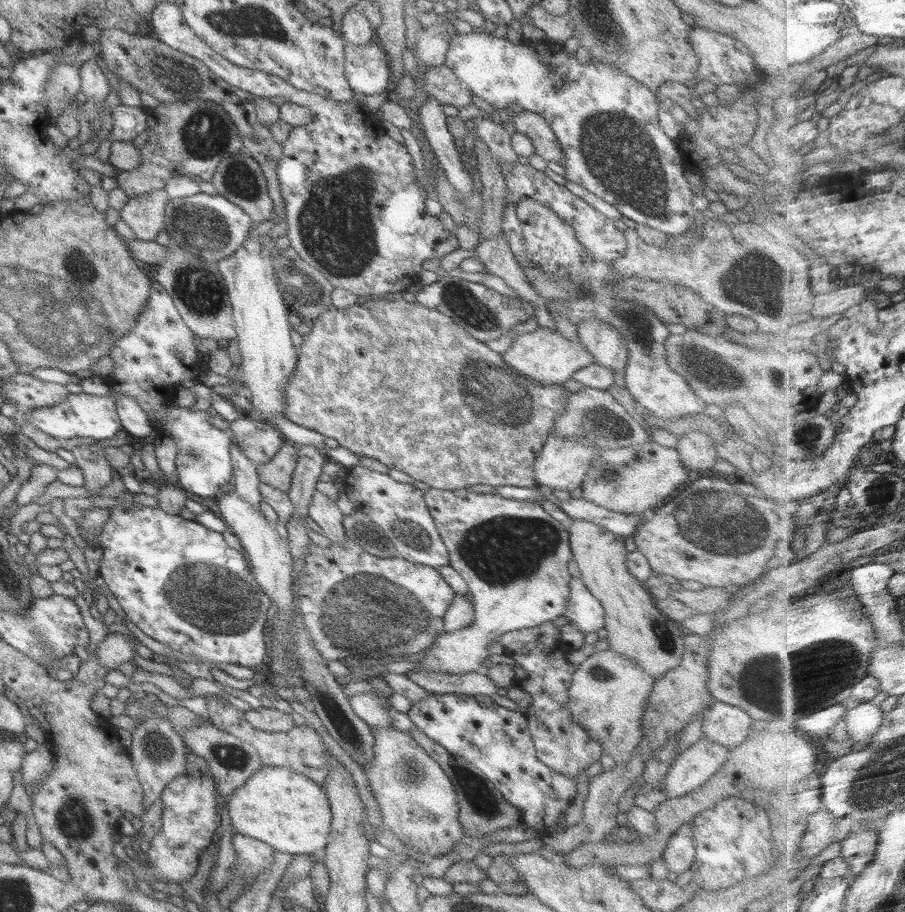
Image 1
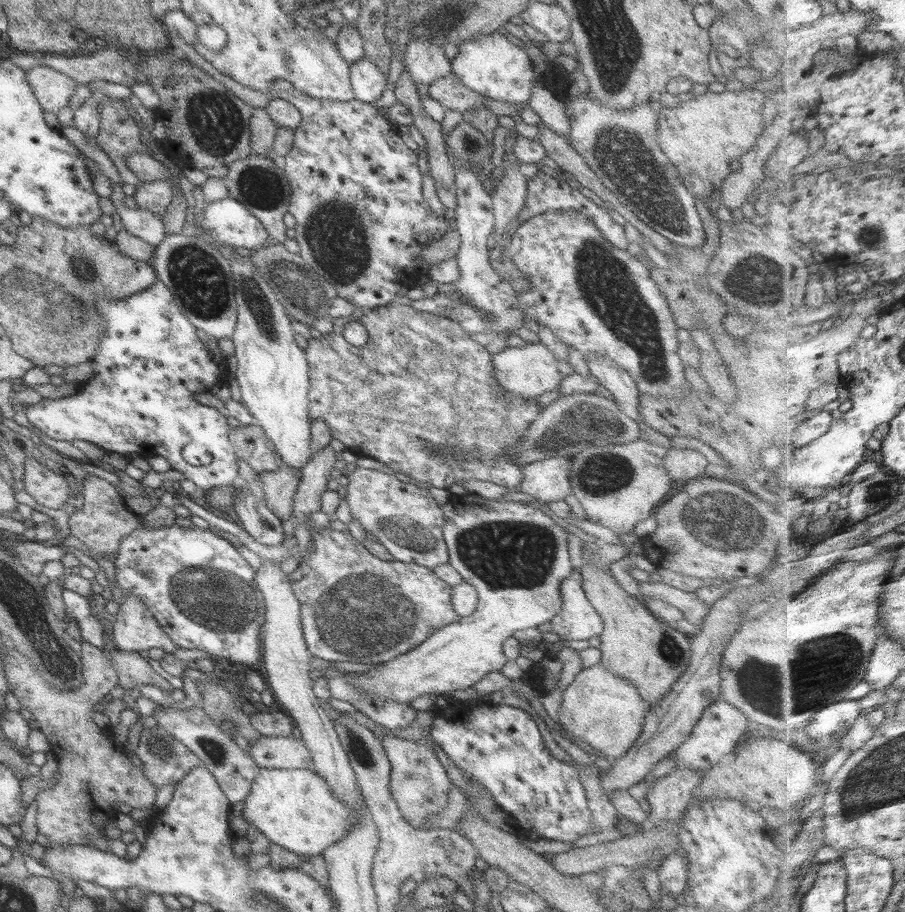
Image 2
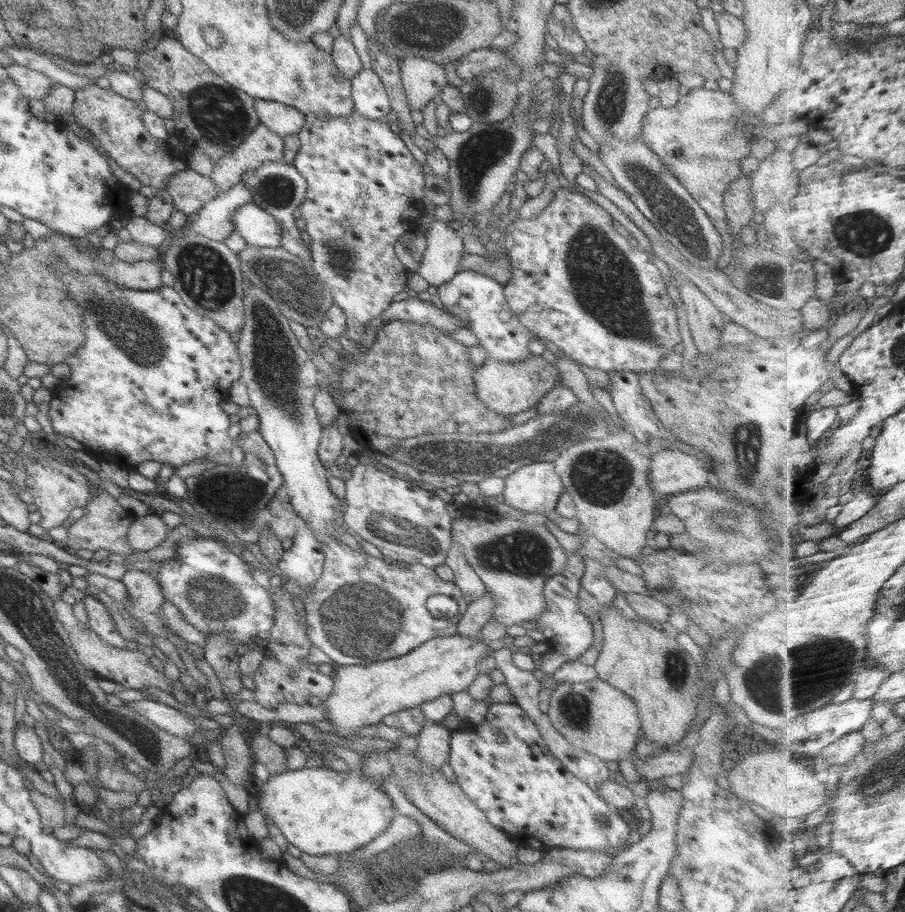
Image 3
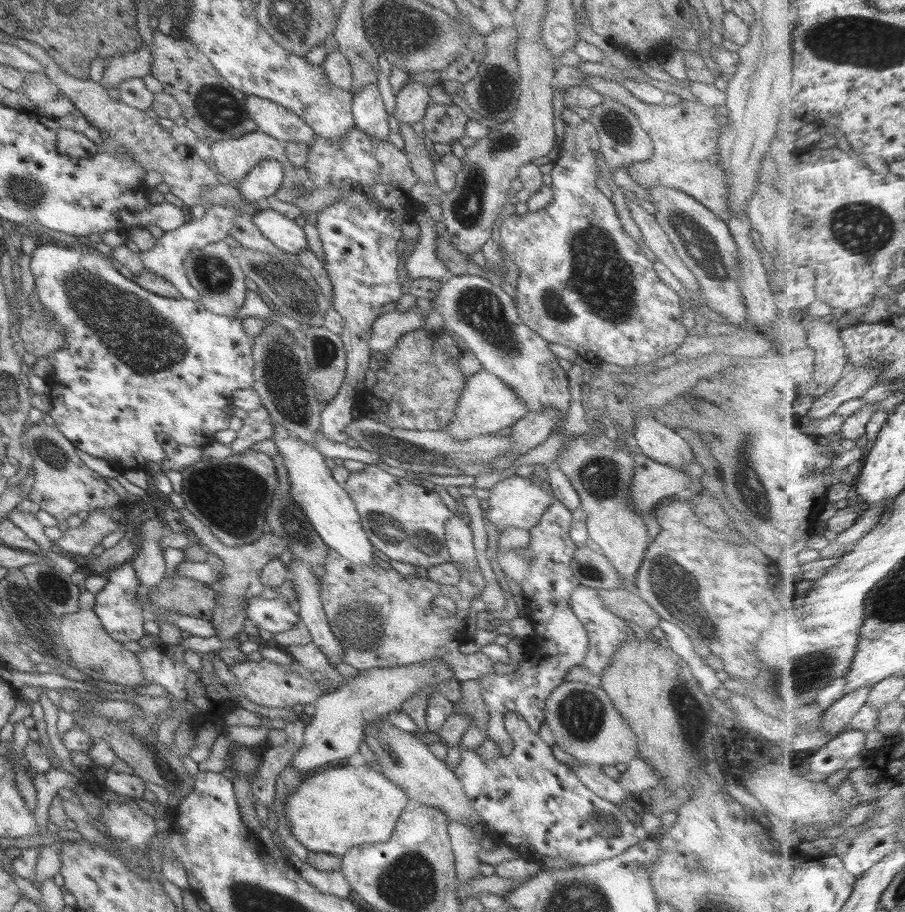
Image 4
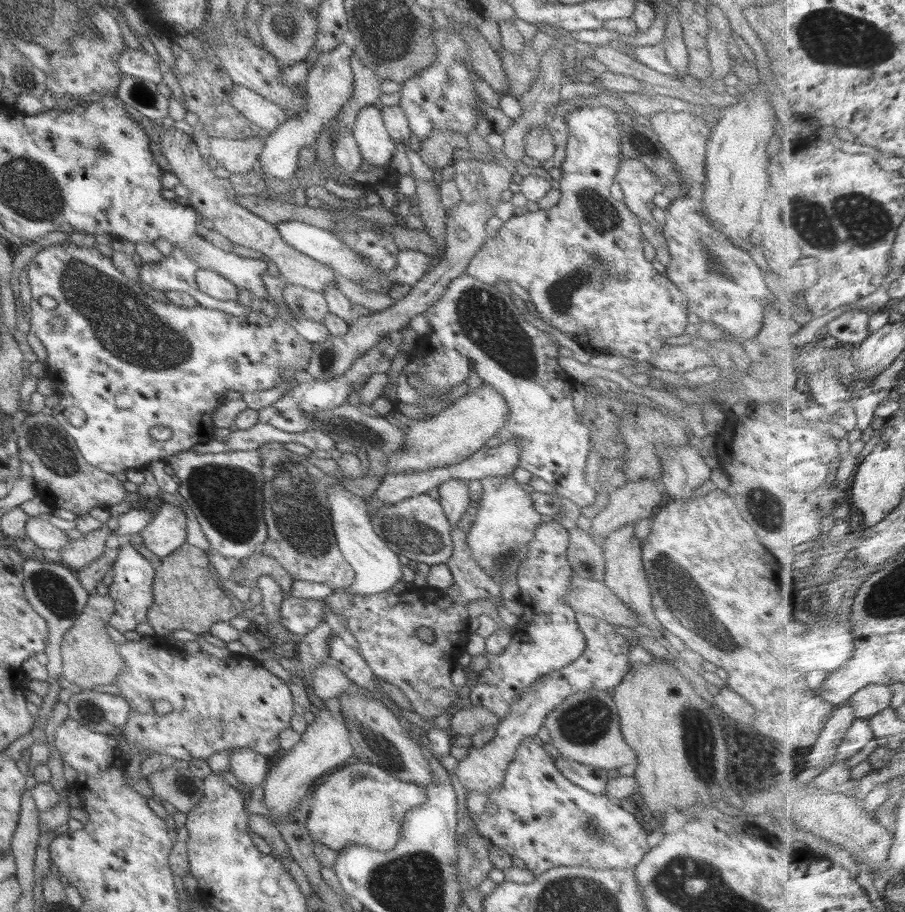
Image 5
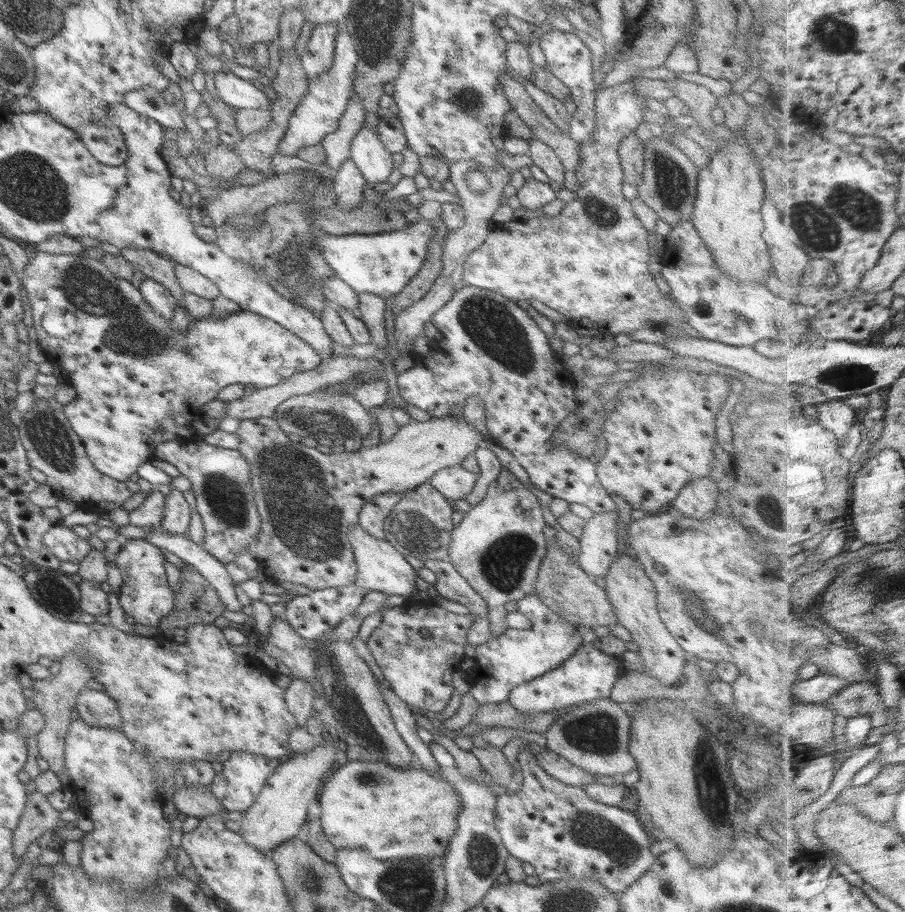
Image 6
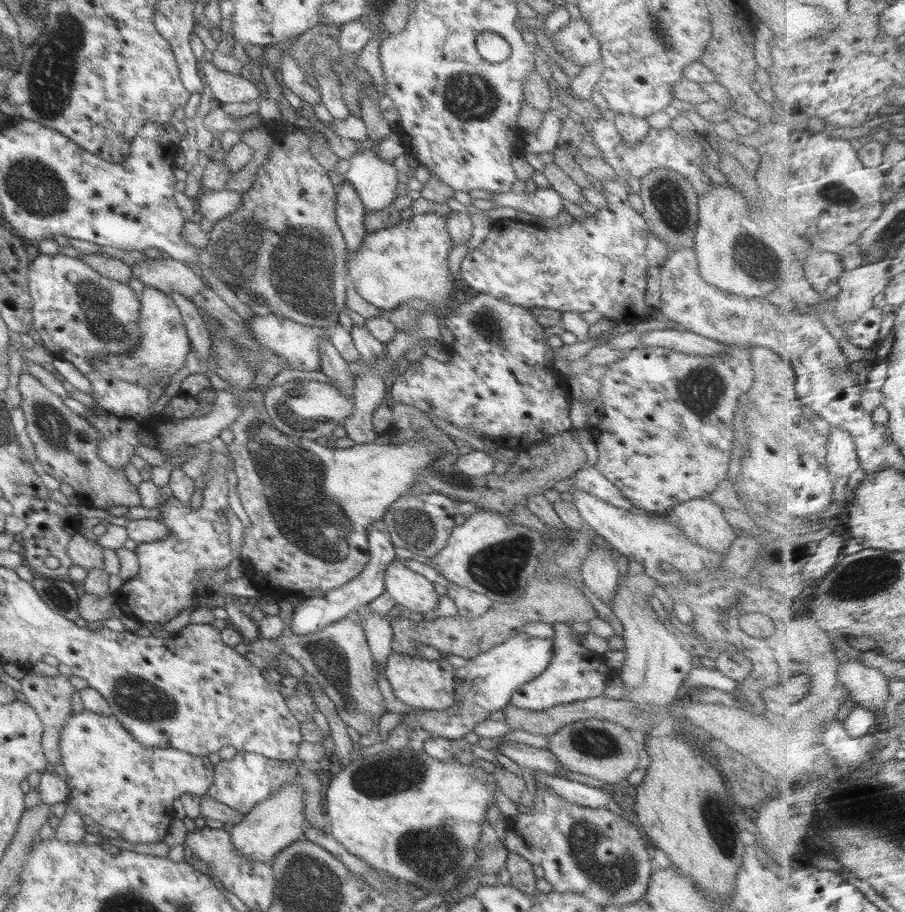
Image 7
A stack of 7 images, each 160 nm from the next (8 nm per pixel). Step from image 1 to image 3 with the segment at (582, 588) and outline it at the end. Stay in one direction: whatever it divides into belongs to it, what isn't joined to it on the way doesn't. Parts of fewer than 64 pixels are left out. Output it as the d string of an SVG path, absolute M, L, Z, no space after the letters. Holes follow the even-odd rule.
M566 553L566 561L562 571L546 578L543 585L543 601L545 608L541 614L535 617L536 630L543 634L547 649L559 652L567 656L567 660L575 661L577 656L581 656L592 642L591 624L587 617L579 613L577 607L577 592L579 592L579 579L584 571L582 555L577 553Z

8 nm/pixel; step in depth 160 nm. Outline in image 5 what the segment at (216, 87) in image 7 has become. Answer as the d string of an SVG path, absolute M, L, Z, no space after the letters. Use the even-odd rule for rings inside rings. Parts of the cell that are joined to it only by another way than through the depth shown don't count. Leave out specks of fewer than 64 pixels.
M232 83L229 102L244 118L268 134L287 120L288 113L260 94Z

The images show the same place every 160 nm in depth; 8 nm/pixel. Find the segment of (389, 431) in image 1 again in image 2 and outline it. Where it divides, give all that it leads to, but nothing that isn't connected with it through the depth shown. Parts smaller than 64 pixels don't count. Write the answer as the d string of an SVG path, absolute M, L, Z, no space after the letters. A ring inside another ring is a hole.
M393 302L385 306L378 306L373 310L363 311L363 315L359 320L353 320L351 315L336 318L332 321L332 328L331 333L321 334L318 339L312 338L310 340L307 338L307 347L304 348L309 381L306 396L308 400L308 419L310 422L313 419L323 420L324 424L328 426L328 432L331 433L332 438L339 440L345 450L381 462L393 474L401 473L408 476L411 481L425 482L438 489L447 489L451 484L458 484L459 480L481 480L512 490L523 480L523 475L521 475L523 465L517 463L517 455L509 457L507 450L525 432L527 425L534 420L541 410L535 402L537 398L529 398L528 400L518 398L518 396L511 395L506 390L499 388L494 382L494 378L492 378L491 354L484 346L473 341L469 334L463 332L463 329L456 322L435 314L413 310L409 305L396 305ZM351 321L357 321L367 331L367 344L364 344L361 348L347 344L341 336L343 326ZM365 364L369 364L373 368L365 368ZM395 412L399 412L399 414L395 414ZM393 428L397 428L397 430L393 430ZM441 447L451 447L452 454L447 459L441 459L439 454ZM455 454L463 454L463 461L455 461Z

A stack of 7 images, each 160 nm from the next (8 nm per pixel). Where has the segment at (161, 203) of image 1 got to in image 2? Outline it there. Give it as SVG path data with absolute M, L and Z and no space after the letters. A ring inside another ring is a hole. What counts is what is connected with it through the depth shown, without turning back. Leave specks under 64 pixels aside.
M117 204L114 209L125 232L143 240L152 247L157 246L163 240L165 235L163 223L156 214L140 208L125 210L125 214L123 214L123 204Z

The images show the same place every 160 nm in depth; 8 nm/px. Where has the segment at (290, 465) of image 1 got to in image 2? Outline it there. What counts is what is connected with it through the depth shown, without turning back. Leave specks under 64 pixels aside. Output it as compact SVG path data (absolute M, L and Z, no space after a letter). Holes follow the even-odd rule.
M281 464L279 470L261 473L261 475L257 475L257 477L261 484L261 490L263 491L263 499L260 500L261 503L267 507L269 511L273 512L273 515L275 515L280 522L287 520L292 514L292 499L299 484L300 470L291 471L291 468Z

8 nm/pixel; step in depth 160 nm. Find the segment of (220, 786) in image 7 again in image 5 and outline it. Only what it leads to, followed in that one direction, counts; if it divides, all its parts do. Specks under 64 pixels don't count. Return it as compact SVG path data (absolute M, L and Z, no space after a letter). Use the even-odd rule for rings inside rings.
M235 749L228 754L228 771L241 784L244 796L251 796L251 790L265 780L271 762L248 749Z

